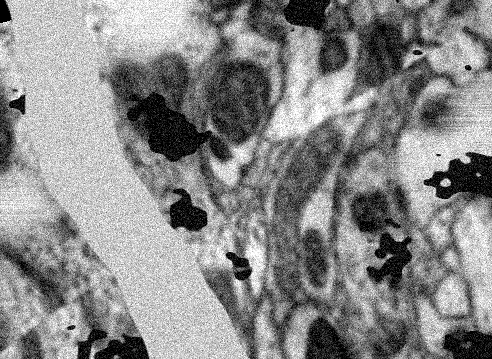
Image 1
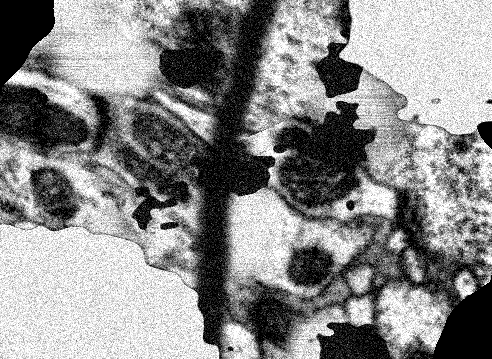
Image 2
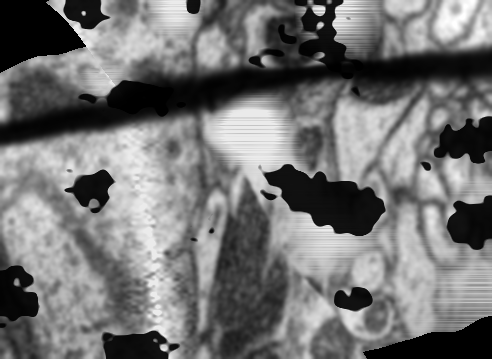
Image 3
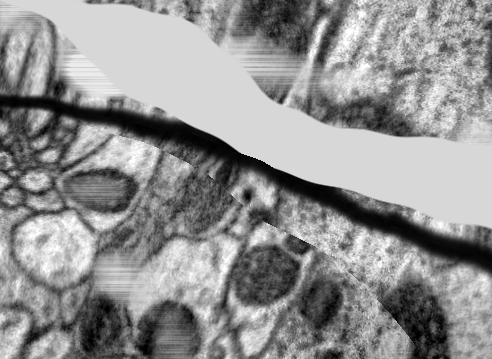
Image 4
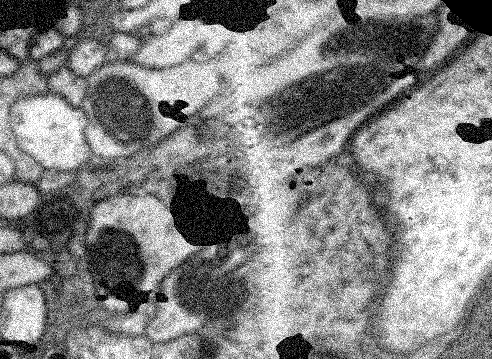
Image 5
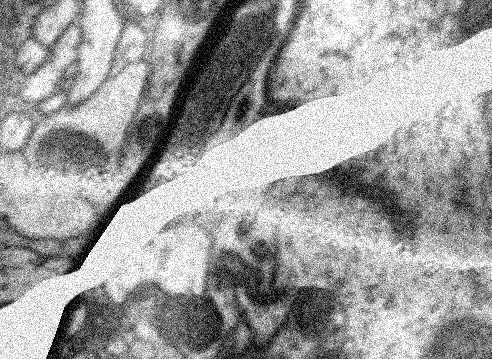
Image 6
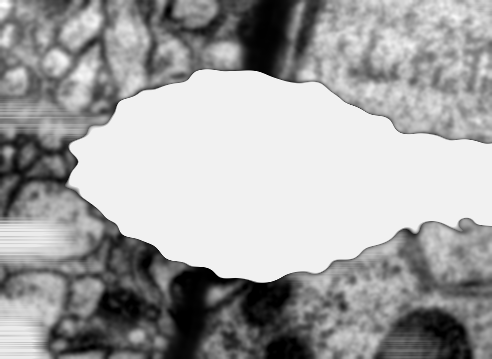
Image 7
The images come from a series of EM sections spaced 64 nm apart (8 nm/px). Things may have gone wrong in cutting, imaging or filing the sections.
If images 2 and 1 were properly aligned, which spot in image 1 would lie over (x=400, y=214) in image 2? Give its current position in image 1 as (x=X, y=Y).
(x=240, y=1)

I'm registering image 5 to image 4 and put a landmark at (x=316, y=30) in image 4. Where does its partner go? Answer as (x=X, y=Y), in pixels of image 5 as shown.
(x=391, y=85)

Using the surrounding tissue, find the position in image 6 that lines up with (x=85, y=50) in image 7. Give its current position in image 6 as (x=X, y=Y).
(x=61, y=43)

